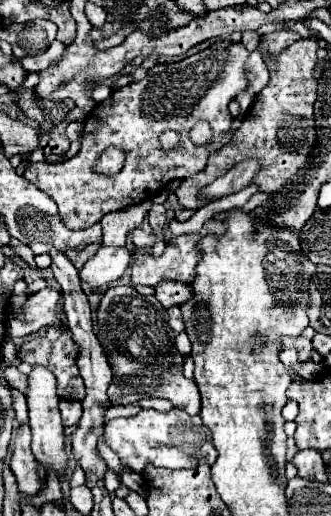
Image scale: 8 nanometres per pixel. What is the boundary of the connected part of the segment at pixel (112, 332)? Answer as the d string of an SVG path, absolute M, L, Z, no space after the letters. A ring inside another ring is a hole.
M112 285L100 301L98 323L98 331L104 335L104 341L112 351L110 365L116 369L108 387L110 401L128 405L144 397L166 397L174 407L188 415L200 413L200 393L194 381L186 379L182 373L182 355L174 347L166 309L154 295L140 295L130 285Z

